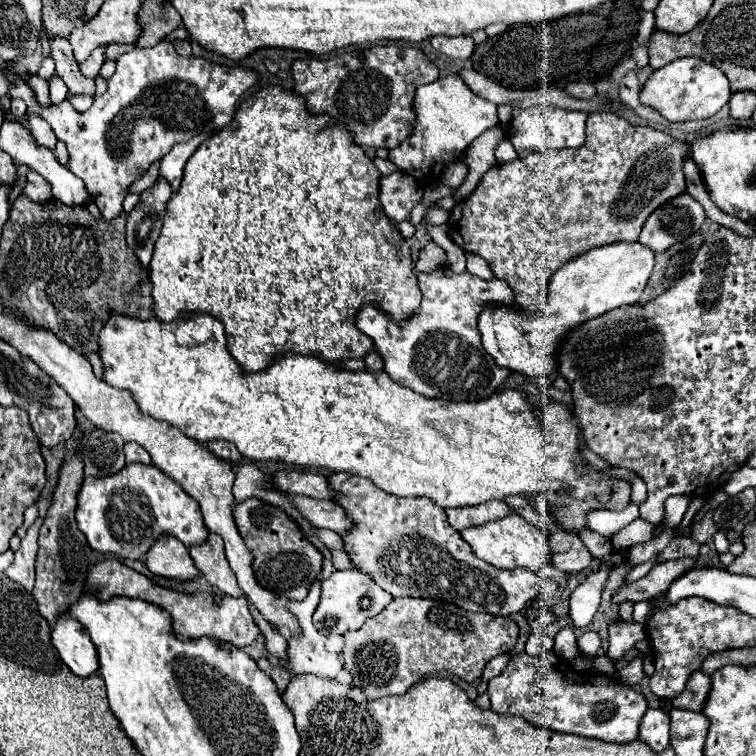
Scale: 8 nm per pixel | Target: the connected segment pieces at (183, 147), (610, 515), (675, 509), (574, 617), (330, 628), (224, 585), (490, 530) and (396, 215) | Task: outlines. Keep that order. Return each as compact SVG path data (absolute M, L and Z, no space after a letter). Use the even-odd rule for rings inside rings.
M198 134L196 138L192 138L188 142L174 144L172 150L160 160L160 178L164 178L170 184L172 192L178 192L182 174L184 174L184 166L188 162L188 158L196 152L200 142L204 142L204 138L208 138L208 134Z
M630 504L626 510L622 512L610 512L610 510L594 510L592 514L588 514L588 526L598 532L600 536L604 536L606 540L610 540L618 530L622 530L624 526L628 526L630 522L634 522L640 516L640 510L636 504Z
M670 496L666 500L666 518L664 518L664 530L666 528L676 528L680 520L684 518L684 512L690 504L688 496Z
M602 561L598 570L594 571L582 584L570 594L570 620L574 626L586 626L596 613L603 589L613 570L610 561Z
M336 570L320 584L320 602L312 622L320 634L344 634L348 630L358 630L368 618L382 612L390 600L392 596L376 586L366 574L360 574L358 570Z
M210 534L208 542L200 546L192 546L190 556L196 568L202 572L202 576L208 580L208 584L216 586L218 590L222 590L226 596L232 598L240 598L244 594L236 582L236 576L228 566L224 554L224 542L218 534Z
M508 514L508 518L498 518L480 526L470 526L466 530L460 530L460 536L470 544L472 552L476 552L478 558L486 560L488 564L496 568L526 568L538 572L546 560L548 560L548 540L540 528L526 522L518 514Z
M400 170L390 176L382 176L380 202L386 216L392 218L394 222L408 220L412 208L420 202L420 198L422 186L418 186L418 182L412 176L402 174Z

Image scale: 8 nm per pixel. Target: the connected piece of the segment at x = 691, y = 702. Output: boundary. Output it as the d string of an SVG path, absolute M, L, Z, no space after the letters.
M698 670L696 674L692 674L692 682L688 682L688 690L684 690L684 694L680 694L680 698L674 698L672 704L674 704L674 708L686 708L686 710L700 712L710 694L710 688L712 688L710 676L704 674L702 670Z

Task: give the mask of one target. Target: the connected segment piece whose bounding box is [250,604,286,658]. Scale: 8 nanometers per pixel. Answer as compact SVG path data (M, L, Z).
M250 604L250 614L252 614L252 618L254 618L254 624L260 628L262 636L266 638L266 648L268 648L268 652L284 658L284 642L286 642L286 638L284 638L284 636L256 610L256 606L252 606L252 604Z

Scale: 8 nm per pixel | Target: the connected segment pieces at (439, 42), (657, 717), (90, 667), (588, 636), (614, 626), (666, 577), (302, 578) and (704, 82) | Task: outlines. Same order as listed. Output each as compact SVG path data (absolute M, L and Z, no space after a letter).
M434 36L430 40L432 48L450 56L450 58L458 58L458 60L468 60L474 52L474 40L472 36Z
M648 708L640 724L640 740L644 740L654 752L662 752L670 746L670 714L664 710Z
M60 618L52 628L52 644L76 676L88 678L98 672L98 650L78 620Z
M584 632L584 634L578 638L578 648L580 648L584 654L596 656L598 650L600 650L600 636L598 636L596 632Z
M614 620L610 624L610 646L606 650L606 656L610 662L618 662L630 648L634 648L639 641L645 640L646 627L636 621L620 622Z
M680 558L680 560L670 560L670 562L660 562L656 564L644 578L624 584L614 596L612 602L618 606L626 600L630 602L640 602L640 600L652 600L660 592L666 592L670 584L680 578L688 568L694 566L694 558Z
M256 498L236 504L232 516L240 536L254 556L252 568L256 572L258 584L276 596L284 596L288 600L304 600L308 586L320 574L322 554L304 538L300 528L282 510L276 510L274 506L268 506Z
M678 58L664 68L658 68L644 84L640 100L656 108L670 122L704 120L714 116L730 100L730 82L726 74L700 58Z

